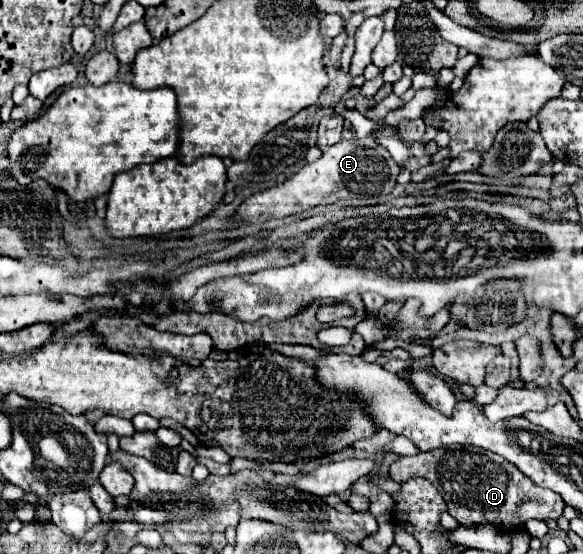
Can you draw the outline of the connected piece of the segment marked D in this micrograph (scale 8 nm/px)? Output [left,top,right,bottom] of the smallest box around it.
[391,445,565,533]

